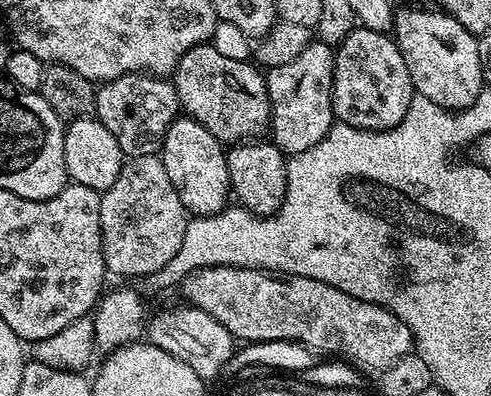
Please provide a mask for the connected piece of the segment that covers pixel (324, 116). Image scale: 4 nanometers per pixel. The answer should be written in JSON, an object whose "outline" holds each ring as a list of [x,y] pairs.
{"outline":[[[312,42],[295,60],[288,62],[288,66],[276,66],[265,73],[272,143],[287,157],[316,146],[316,142],[323,140],[336,123],[332,110],[334,53],[331,45]]]}

